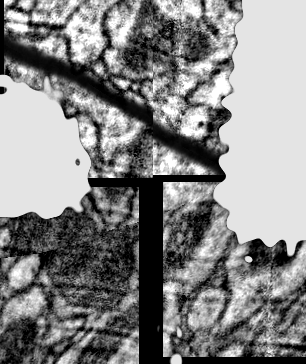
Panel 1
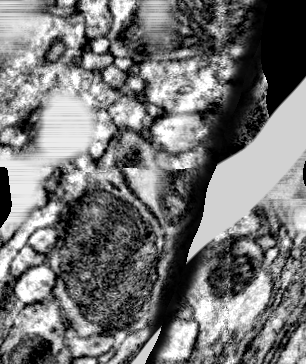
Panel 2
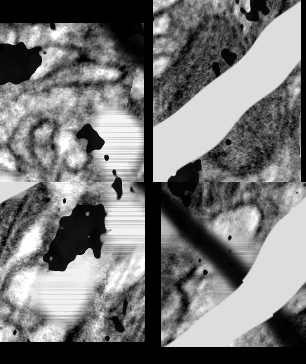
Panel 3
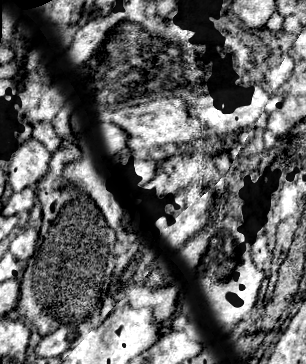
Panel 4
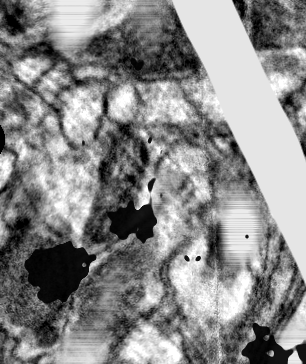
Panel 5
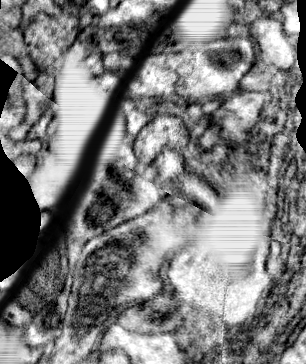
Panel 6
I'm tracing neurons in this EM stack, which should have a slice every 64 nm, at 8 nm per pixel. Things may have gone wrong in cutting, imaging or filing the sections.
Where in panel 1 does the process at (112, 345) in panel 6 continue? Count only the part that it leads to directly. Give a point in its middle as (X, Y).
(207, 310)

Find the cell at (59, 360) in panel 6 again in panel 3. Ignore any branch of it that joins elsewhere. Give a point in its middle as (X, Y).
(7, 232)

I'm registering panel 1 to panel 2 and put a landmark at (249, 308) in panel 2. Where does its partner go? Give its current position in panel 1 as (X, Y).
(297, 269)

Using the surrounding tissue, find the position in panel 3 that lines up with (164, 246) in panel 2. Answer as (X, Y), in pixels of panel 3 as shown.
(294, 91)

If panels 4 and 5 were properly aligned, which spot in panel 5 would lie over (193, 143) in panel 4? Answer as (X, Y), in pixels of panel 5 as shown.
(195, 128)

